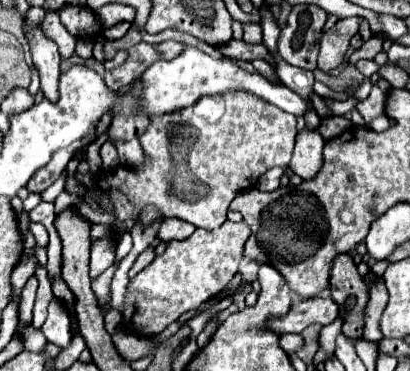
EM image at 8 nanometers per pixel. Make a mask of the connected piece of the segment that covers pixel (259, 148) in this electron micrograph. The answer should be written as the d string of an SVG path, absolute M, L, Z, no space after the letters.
M214 95L204 96L195 105L187 107L185 111L177 111L177 115L161 115L161 119L151 119L151 125L149 129L141 135L141 147L145 151L145 165L143 165L143 171L133 171L133 169L127 169L127 167L117 167L113 173L103 173L101 175L101 181L97 183L103 191L107 191L109 199L113 201L115 205L115 217L117 217L117 223L115 225L93 225L91 227L91 239L97 239L97 237L103 237L105 233L117 233L113 235L113 239L119 239L119 235L123 233L123 229L131 229L137 219L139 219L139 213L145 205L157 205L165 217L179 217L183 221L189 221L193 223L195 227L201 227L201 229L217 229L225 219L227 219L227 207L231 203L231 199L239 193L239 191L245 191L245 189L251 189L253 187L253 181L257 181L265 171L269 171L271 167L287 167L289 161L291 161L291 155L293 155L293 147L295 147L295 135L297 135L297 119L293 115L289 115L287 111L281 111L279 107L273 107L271 103L265 103L263 99L257 99L255 95Z

